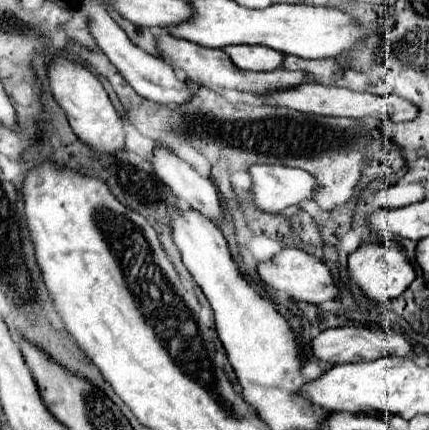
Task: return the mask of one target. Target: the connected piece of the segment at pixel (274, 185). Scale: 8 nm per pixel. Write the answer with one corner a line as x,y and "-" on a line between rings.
252,165
248,169
252,185
250,193
254,205
268,213
282,213
286,209
300,207
306,199
312,199
316,179
302,169
284,165

